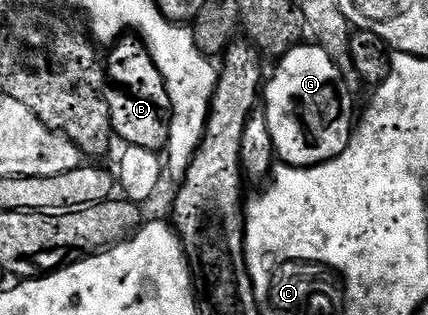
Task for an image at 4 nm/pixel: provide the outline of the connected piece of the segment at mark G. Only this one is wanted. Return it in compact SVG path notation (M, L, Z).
M297 45L291 47L285 55L279 56L278 62L280 63L276 67L276 72L272 75L272 80L267 80L266 86L262 91L262 111L264 107L264 115L266 118L266 126L270 129L270 137L272 138L272 144L276 150L276 159L281 164L289 167L316 167L320 163L330 161L334 157L338 157L338 153L342 153L342 149L346 149L346 145L350 141L352 132L354 130L354 115L352 119L352 103L344 96L344 83L345 80L342 78L340 68L336 66L336 62L330 57L330 53L326 53L326 49L315 45Z

